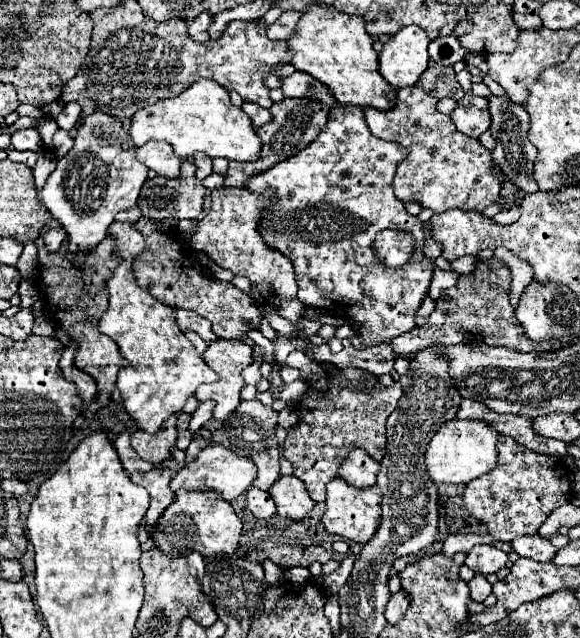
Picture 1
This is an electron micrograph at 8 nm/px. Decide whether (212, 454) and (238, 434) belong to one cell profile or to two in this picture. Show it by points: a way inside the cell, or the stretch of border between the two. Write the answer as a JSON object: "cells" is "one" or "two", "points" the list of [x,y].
{"cells":"two","points":[[212,442],[224,445],[226,448],[235,451],[235,453],[243,457],[250,457],[253,460],[257,468],[257,474],[252,488]]}

